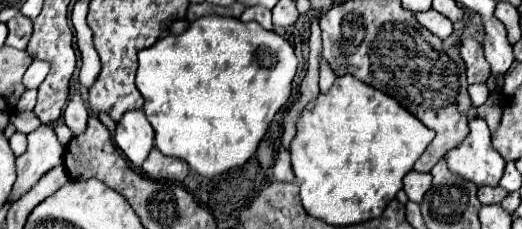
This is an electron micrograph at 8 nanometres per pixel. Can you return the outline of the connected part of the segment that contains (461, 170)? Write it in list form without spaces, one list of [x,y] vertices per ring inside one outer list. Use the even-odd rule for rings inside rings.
[[[470,119],[470,135],[460,147],[448,151],[446,161],[452,173],[480,185],[498,185],[506,161],[490,143],[490,129],[484,119]]]

